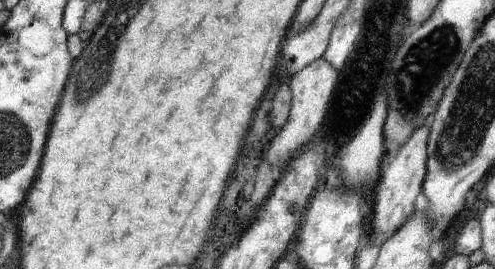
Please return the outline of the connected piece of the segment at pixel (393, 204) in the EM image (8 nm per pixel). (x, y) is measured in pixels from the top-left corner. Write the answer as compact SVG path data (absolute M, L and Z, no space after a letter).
M427 122L412 131L408 141L400 145L400 149L393 152L393 156L387 157L379 167L379 176L374 185L374 205L372 209L372 233L380 235L377 244L390 239L398 227L414 213L415 207L420 204L421 185L425 176L426 139L428 139L429 126Z

